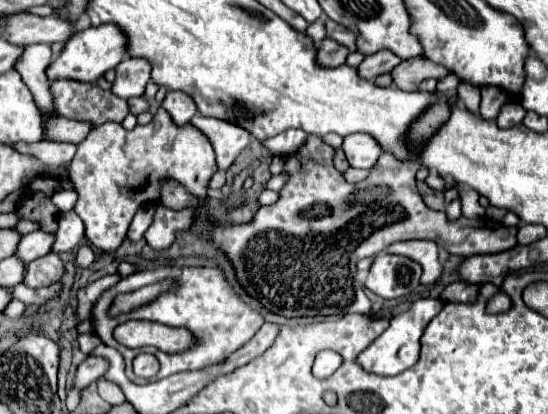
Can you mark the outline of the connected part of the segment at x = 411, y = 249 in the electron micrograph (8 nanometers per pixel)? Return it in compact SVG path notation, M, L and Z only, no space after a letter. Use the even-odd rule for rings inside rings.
M406 240L406 242L394 242L386 248L388 254L400 254L410 260L416 260L424 274L422 284L434 284L440 278L442 266L438 264L438 246L432 240Z

